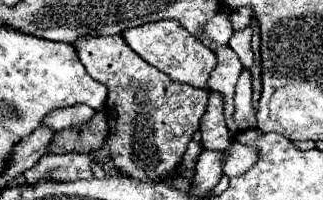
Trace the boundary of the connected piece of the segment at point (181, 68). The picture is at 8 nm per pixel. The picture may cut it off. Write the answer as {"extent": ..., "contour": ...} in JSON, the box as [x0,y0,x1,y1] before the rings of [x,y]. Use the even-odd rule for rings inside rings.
{"extent":[123,21,217,87],"contour":[[[159,21],[159,23],[147,23],[143,27],[133,27],[131,31],[123,33],[127,45],[143,57],[149,65],[163,69],[173,81],[189,83],[195,87],[207,87],[209,73],[217,65],[217,57],[211,49],[207,49],[195,35],[185,31],[179,23],[175,21]]]}

